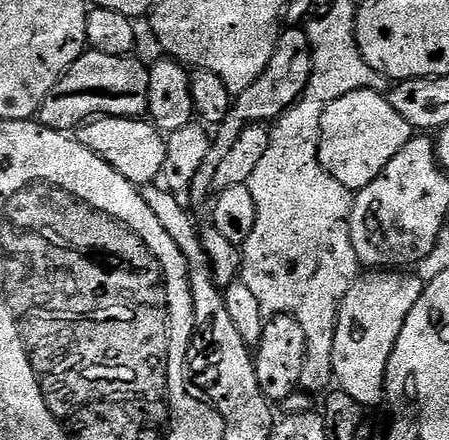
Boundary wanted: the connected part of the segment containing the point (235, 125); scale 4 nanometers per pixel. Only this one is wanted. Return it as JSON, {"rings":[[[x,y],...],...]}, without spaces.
{"rings":[[[290,26],[287,32],[285,29],[279,35],[278,45],[272,54],[272,62],[268,62],[264,74],[256,78],[253,88],[237,93],[232,104],[233,118],[217,125],[217,132],[235,136],[243,132],[248,124],[265,125],[267,122],[277,120],[301,98],[302,92],[308,86],[311,74],[312,50],[306,37],[305,27]]]}

